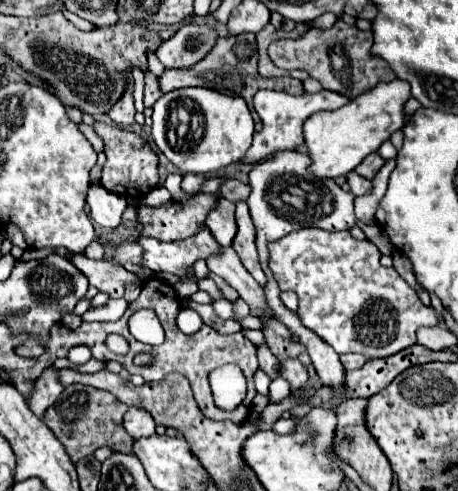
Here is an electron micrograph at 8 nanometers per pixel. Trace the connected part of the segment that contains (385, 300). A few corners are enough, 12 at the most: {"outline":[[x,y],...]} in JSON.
{"outline":[[300,228],[280,290],[336,354],[392,356],[438,326],[378,248]]}

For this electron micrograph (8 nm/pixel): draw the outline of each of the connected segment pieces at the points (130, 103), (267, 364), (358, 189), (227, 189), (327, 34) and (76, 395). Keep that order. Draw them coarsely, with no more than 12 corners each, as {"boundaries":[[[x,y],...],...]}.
{"boundaries":[[[132,78],[124,96],[108,112],[118,126],[134,126],[136,109],[132,100]],[[258,344],[258,364],[278,378],[278,360],[266,344]],[[356,172],[348,174],[350,190],[356,196],[368,194],[372,182],[358,176]],[[226,180],[220,188],[230,202],[246,202],[250,186]],[[312,24],[272,42],[282,70],[306,70],[322,88],[358,96],[394,80],[370,54],[372,32]],[[72,384],[42,422],[72,462],[100,446],[132,452],[124,406]]]}

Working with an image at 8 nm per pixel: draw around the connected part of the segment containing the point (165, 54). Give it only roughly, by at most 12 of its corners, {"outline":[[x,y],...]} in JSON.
{"outline":[[188,22],[156,56],[188,68],[212,50],[216,28]]}

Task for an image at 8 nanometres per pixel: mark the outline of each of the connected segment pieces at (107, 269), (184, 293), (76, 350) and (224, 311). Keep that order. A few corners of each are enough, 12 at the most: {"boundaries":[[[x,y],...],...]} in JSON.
{"boundaries":[[[68,256],[98,292],[124,296],[126,282],[142,284],[136,276],[110,260]],[[179,281],[173,288],[181,299],[199,290],[192,281]],[[86,346],[69,350],[67,359],[76,365],[88,362],[92,357]],[[228,300],[212,302],[222,320],[236,318],[236,312]]]}

